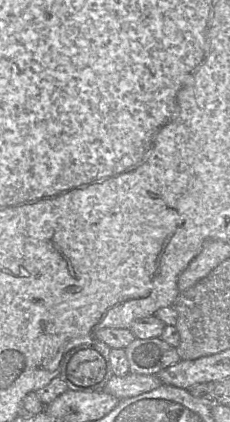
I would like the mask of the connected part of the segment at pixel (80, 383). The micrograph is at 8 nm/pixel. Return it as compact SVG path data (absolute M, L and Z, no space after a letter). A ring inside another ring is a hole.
M92 339L64 356L58 376L65 381L69 390L102 390L114 375L109 357L110 350L106 343Z

